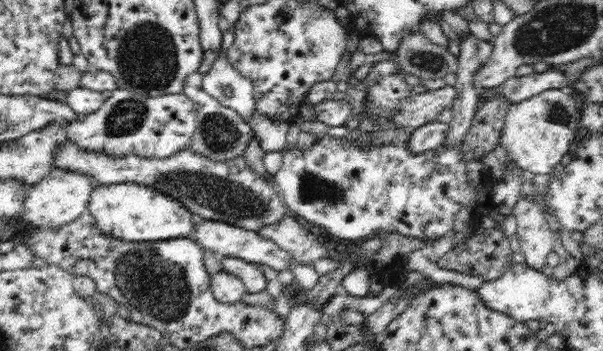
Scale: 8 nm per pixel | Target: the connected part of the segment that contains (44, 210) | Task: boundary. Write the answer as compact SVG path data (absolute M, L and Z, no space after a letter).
M54 166L46 178L29 187L22 216L36 228L60 228L62 224L89 212L89 200L97 186L97 180L85 172Z

